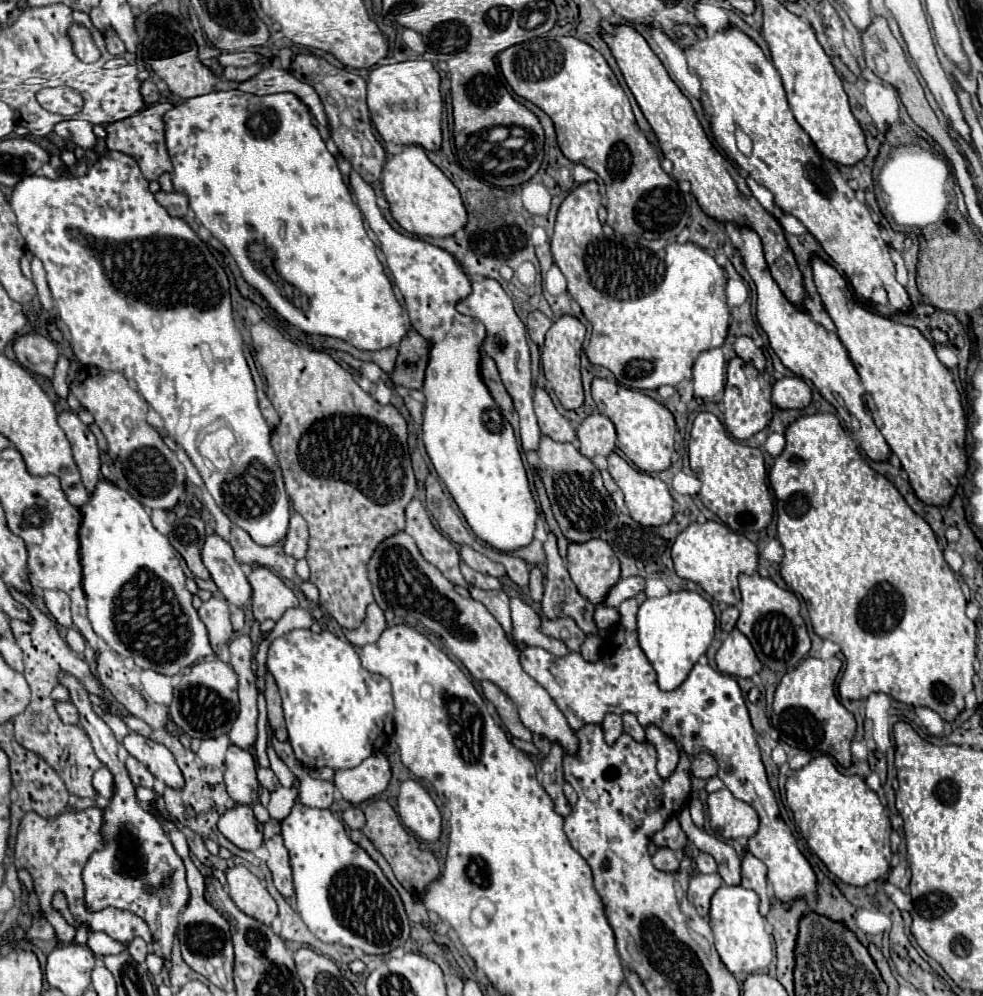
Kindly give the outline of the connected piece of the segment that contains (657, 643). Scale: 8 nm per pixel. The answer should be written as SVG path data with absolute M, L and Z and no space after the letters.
M693 590L669 592L661 598L647 598L639 606L637 630L641 650L657 672L659 688L675 690L713 642L715 614L711 604Z

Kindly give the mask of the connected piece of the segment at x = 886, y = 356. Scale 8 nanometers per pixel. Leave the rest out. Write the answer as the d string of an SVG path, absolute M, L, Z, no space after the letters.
M813 258L813 278L817 292L825 304L825 310L837 326L837 336L847 348L849 358L857 374L861 376L861 382L865 386L865 400L873 414L875 426L891 446L893 454L901 460L903 470L909 474L911 488L915 490L921 502L929 506L947 506L955 496L959 478L967 472L967 452L965 452L967 420L951 372L939 362L933 344L925 340L917 328L903 326L893 322L891 318L863 310L853 300L845 278L835 268L825 264L821 258Z

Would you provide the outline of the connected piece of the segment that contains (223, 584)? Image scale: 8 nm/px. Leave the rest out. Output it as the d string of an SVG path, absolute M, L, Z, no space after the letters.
M217 534L207 536L201 550L201 558L225 600L231 606L245 606L251 598L251 586L239 562L235 560L229 542L225 542Z

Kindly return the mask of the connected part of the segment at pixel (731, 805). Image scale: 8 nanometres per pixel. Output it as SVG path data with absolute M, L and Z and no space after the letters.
M727 788L709 794L707 806L711 828L723 838L749 838L759 826L755 808L743 800L737 800Z

